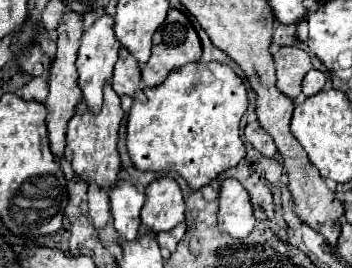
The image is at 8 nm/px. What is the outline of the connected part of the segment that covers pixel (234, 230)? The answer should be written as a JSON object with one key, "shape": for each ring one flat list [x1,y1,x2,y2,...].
{"shape":[[224,179,218,191,218,231,234,239,248,237,254,227,252,203,248,191,238,179]]}

